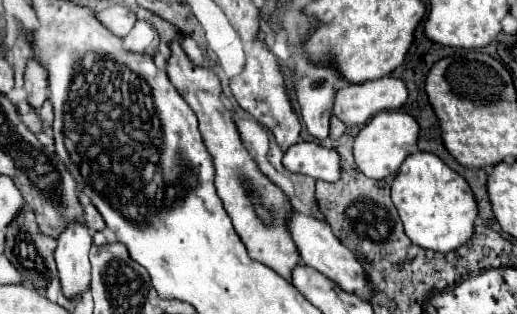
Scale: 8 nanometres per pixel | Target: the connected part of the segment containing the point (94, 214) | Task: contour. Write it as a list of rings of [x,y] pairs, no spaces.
[[[92,203],[86,207],[86,215],[84,215],[84,217],[86,217],[86,225],[90,227],[92,233],[94,233],[94,231],[104,231],[104,227],[106,227],[106,225],[104,225],[104,219],[102,219],[100,213],[92,207]]]

